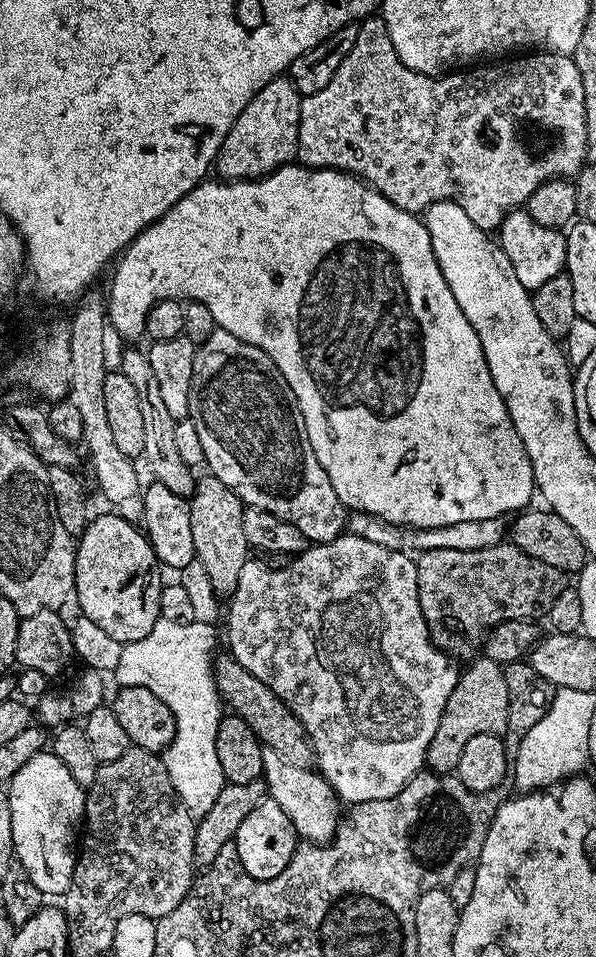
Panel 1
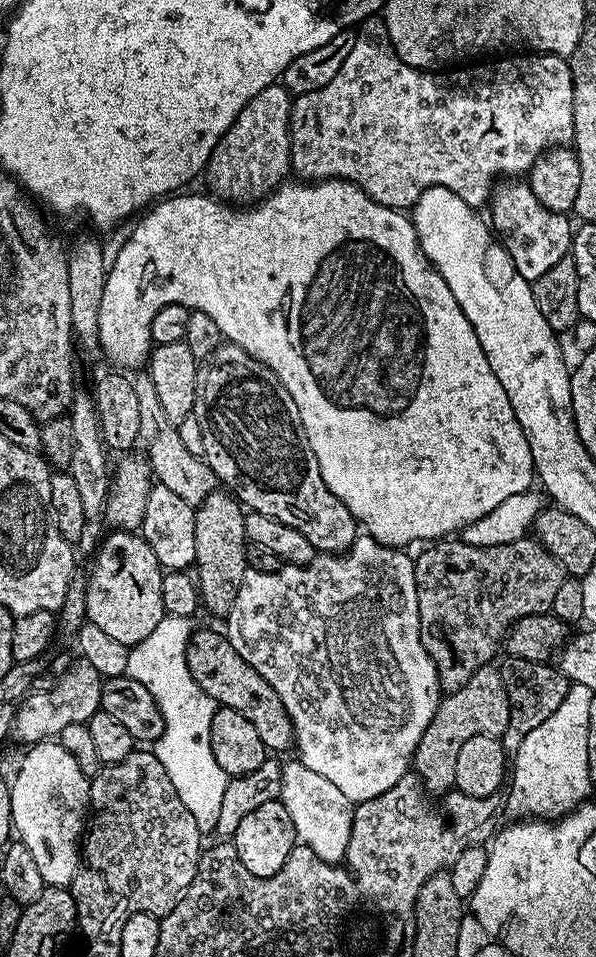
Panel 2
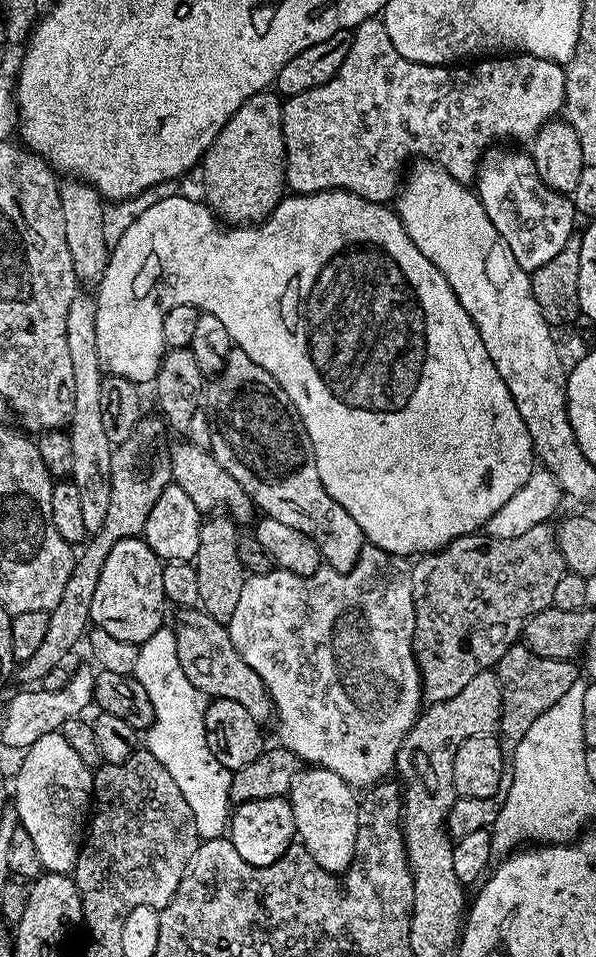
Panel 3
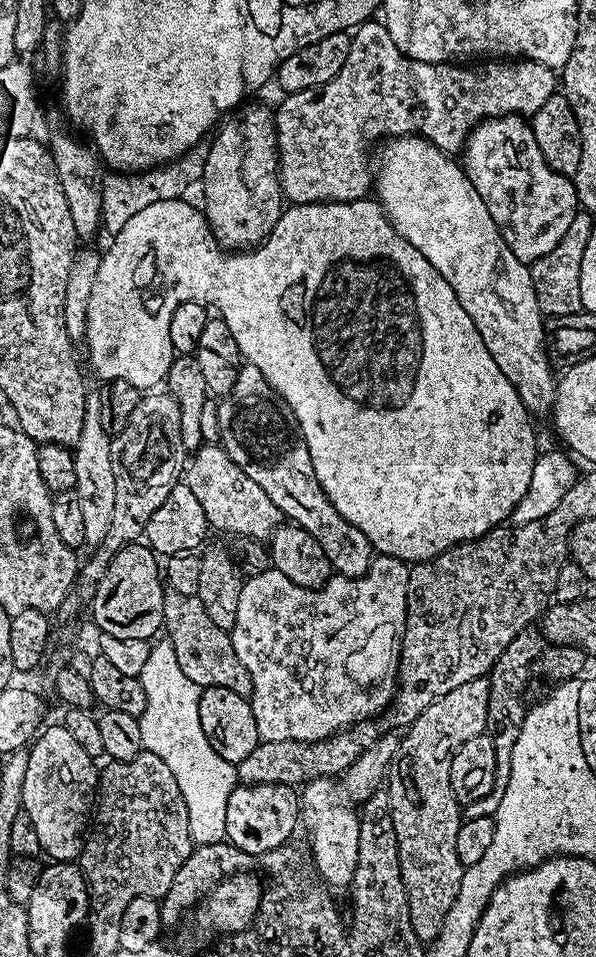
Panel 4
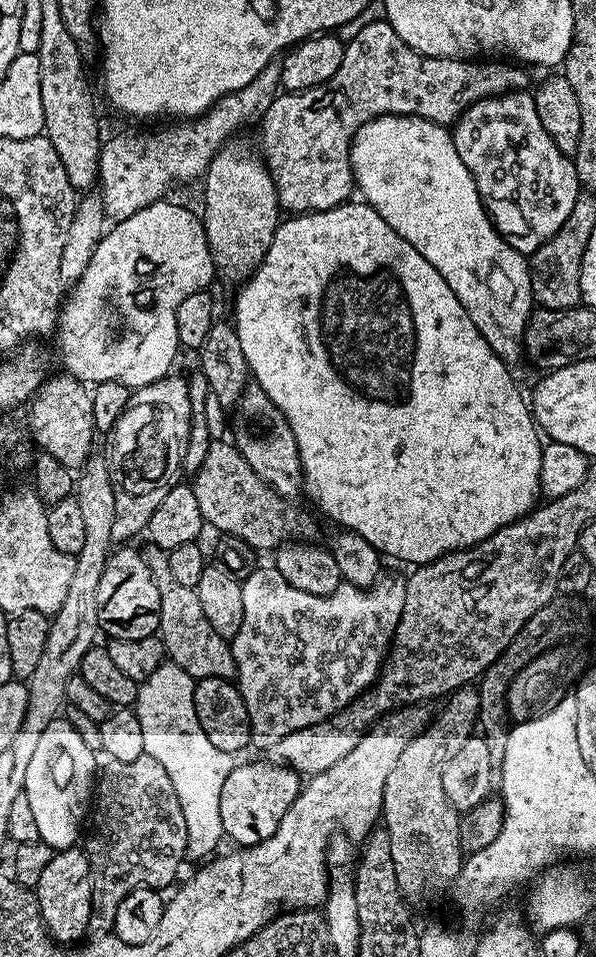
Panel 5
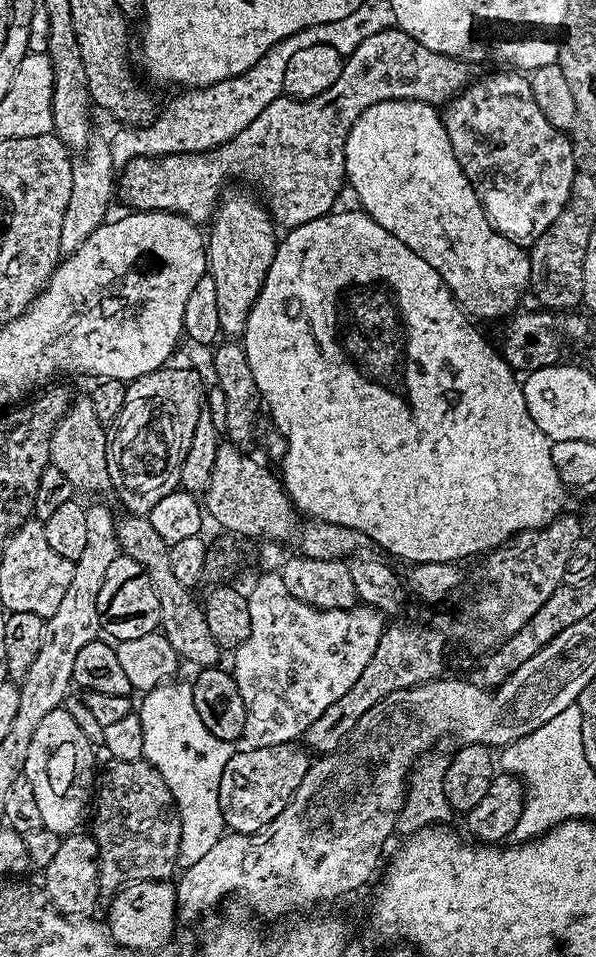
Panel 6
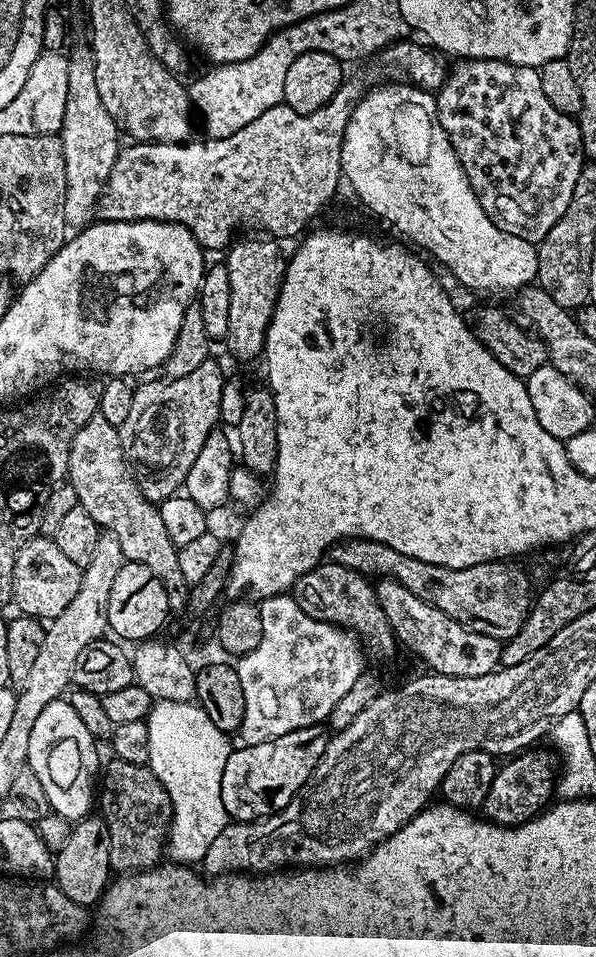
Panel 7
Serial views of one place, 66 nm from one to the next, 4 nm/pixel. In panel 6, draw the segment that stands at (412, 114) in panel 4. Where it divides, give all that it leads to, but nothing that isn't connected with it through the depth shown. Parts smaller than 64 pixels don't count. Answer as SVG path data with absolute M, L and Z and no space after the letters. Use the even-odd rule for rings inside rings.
M401 28L384 29L366 38L352 56L345 59L342 74L338 74L330 90L322 90L322 94L309 100L293 100L287 94L279 96L250 126L246 126L240 134L217 148L208 152L174 153L172 156L159 158L134 157L119 173L119 195L124 195L129 209L138 212L176 212L193 224L204 226L216 215L216 205L220 203L225 191L224 183L235 176L241 176L245 185L251 186L263 197L273 221L281 229L297 228L306 222L314 222L329 215L337 207L336 199L339 198L340 191L345 191L344 147L362 110L387 100L421 100L433 106L447 105L448 101L468 87L468 68L465 61L455 60L452 56L438 54L438 50L422 46L422 42L418 42Z

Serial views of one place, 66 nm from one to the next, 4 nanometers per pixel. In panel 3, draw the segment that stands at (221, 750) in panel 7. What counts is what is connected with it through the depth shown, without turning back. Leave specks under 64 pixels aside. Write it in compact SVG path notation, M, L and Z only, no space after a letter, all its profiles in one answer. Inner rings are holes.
M171 627L160 628L147 642L139 645L134 675L138 682L142 682L146 694L150 694L150 702L154 706L156 721L146 729L146 750L158 758L158 762L170 770L170 778L178 782L178 790L182 790L182 798L186 798L190 814L194 814L197 837L201 841L221 839L230 824L232 773L218 762L218 758L214 758L214 754L210 754L204 733L204 715L209 701L203 692L197 690L194 682L182 674L176 633Z

